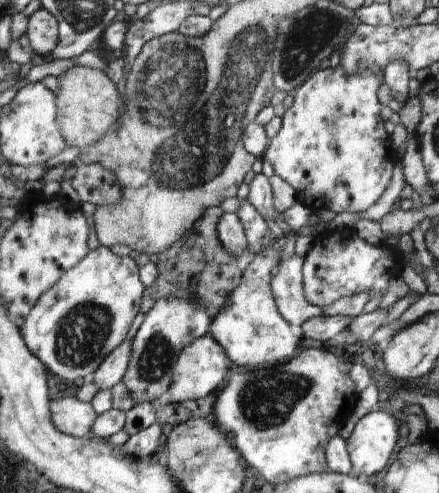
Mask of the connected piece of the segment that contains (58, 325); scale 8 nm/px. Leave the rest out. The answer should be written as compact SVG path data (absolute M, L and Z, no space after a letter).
M101 245L85 261L68 270L61 282L38 302L21 332L55 379L74 382L93 376L108 356L126 342L146 292L141 268L132 256L120 257Z

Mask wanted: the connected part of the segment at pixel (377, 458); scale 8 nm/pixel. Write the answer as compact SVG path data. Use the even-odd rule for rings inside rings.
M376 409L355 423L346 447L352 462L352 476L378 474L390 462L398 444L398 426L390 413Z

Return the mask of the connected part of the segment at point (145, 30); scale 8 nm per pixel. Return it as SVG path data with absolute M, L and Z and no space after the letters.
M201 1L163 2L142 20L130 25L129 38L126 38L128 56L125 58L127 69L134 70L134 64L148 42L156 38L178 33L182 24L194 15L209 16L212 6Z

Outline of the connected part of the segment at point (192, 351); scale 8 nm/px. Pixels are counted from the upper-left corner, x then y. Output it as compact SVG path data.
M211 331L206 337L198 339L182 354L181 361L177 366L177 373L174 374L174 384L170 390L172 402L182 404L186 400L197 401L200 398L210 396L218 388L224 386L226 374L232 368L234 362L228 355L226 348L216 339Z

